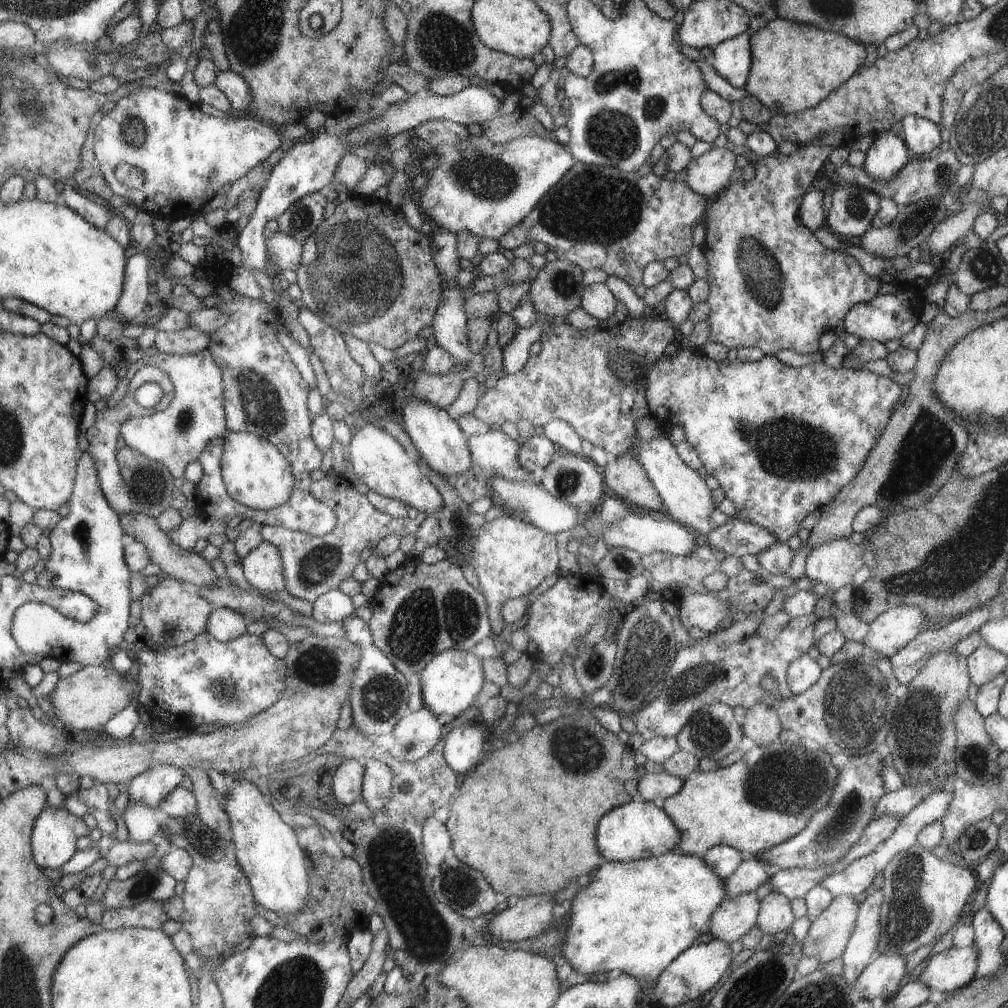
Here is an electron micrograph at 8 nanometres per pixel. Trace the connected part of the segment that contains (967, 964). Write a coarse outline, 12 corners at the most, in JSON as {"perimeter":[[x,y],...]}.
{"perimeter":[[948,947],[927,957],[921,983],[931,992],[974,978],[977,948]]}

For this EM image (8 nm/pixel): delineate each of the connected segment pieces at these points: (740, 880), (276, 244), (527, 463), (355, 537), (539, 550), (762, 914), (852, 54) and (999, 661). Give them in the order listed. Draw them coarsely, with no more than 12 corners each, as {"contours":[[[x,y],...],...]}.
{"contours":[[[756,857],[725,880],[727,897],[755,891],[780,870]],[[278,231],[266,240],[268,256],[284,270],[301,265],[304,243]],[[542,435],[523,442],[518,464],[543,469],[557,447]],[[341,476],[311,486],[338,514],[327,535],[260,526],[286,590],[314,604],[383,539],[427,520],[379,511]],[[498,515],[471,536],[491,634],[558,569],[555,536]],[[771,891],[760,900],[756,926],[762,935],[789,930],[790,901]],[[769,17],[745,91],[771,114],[816,106],[863,64],[834,31]],[[981,644],[965,660],[977,687],[1003,673],[1007,657]]]}

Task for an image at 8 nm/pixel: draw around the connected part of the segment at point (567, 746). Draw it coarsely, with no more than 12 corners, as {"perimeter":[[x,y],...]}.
{"perimeter":[[577,704],[477,764],[455,854],[505,896],[595,870],[633,750]]}

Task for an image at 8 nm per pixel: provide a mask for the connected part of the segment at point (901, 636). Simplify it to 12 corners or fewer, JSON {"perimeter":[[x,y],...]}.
{"perimeter":[[892,607],[868,624],[863,645],[889,658],[924,624],[924,613]]}

